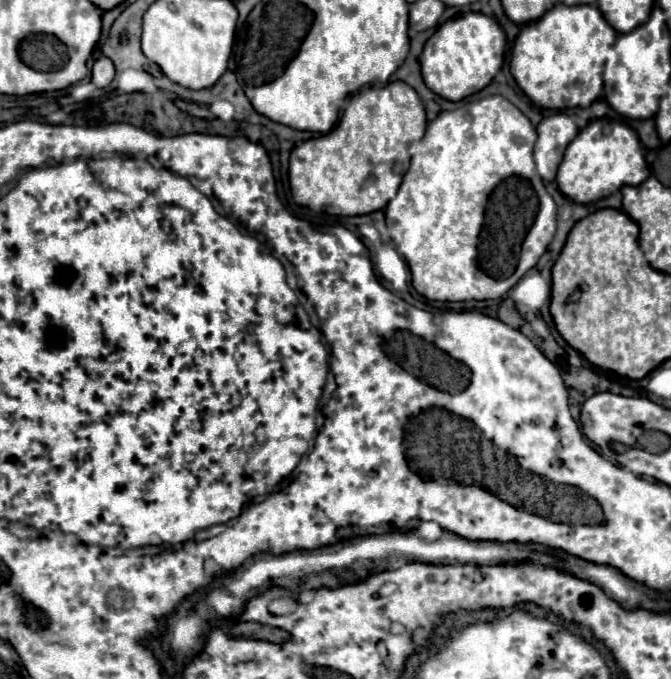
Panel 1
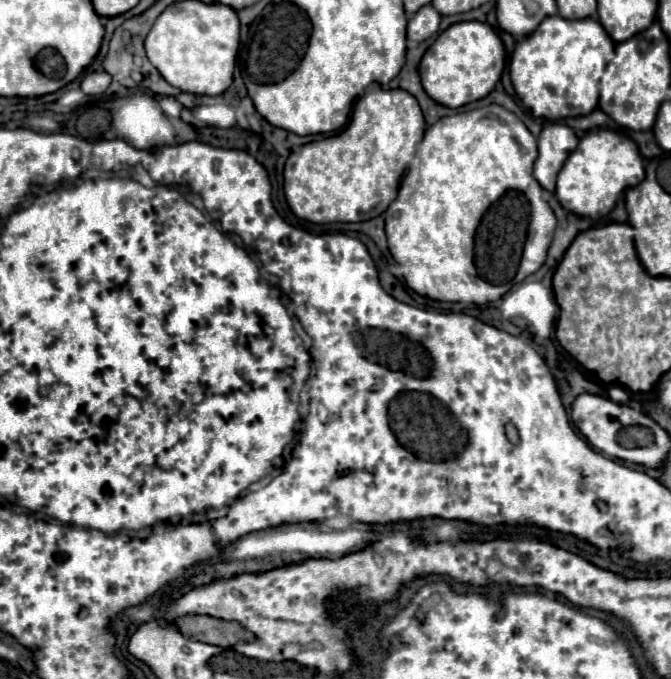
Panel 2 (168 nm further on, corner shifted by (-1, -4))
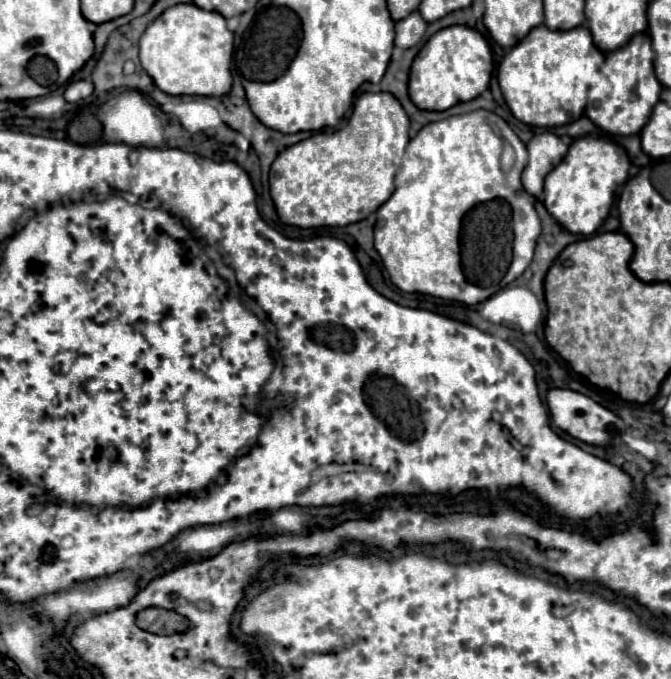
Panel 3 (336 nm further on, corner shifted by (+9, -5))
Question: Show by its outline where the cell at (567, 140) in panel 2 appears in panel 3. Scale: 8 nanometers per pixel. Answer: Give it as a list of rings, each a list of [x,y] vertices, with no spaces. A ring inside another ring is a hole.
[[[538,133],[530,139],[528,143],[528,165],[522,173],[522,185],[524,189],[534,195],[536,199],[542,199],[542,187],[544,187],[544,177],[562,161],[566,155],[568,145],[554,133]]]

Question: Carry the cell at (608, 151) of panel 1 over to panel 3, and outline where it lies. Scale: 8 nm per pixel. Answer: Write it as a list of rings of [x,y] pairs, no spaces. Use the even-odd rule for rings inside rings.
[[[578,137],[566,157],[546,175],[544,205],[548,213],[568,231],[592,235],[606,219],[614,201],[614,191],[626,183],[630,159],[622,145],[600,137]]]

